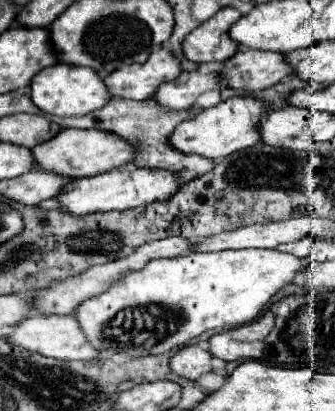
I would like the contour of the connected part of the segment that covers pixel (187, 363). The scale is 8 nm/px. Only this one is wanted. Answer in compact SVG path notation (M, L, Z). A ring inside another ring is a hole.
M183 346L179 352L169 360L169 368L173 374L187 378L187 380L197 380L199 376L211 372L211 354L201 348L201 346Z

